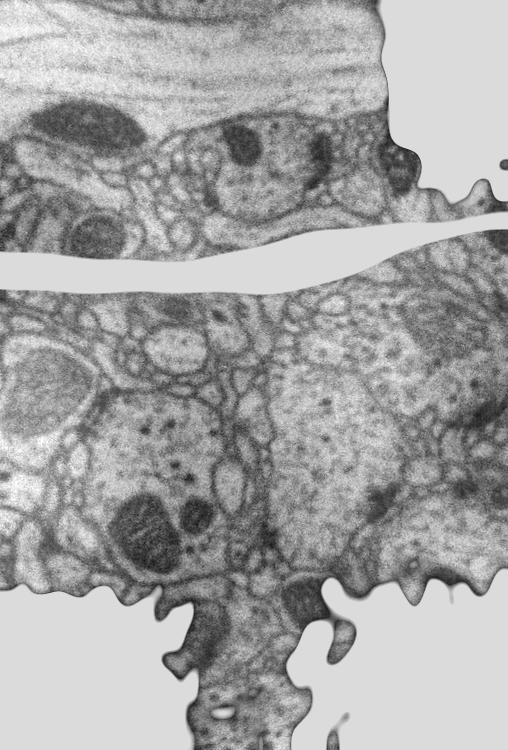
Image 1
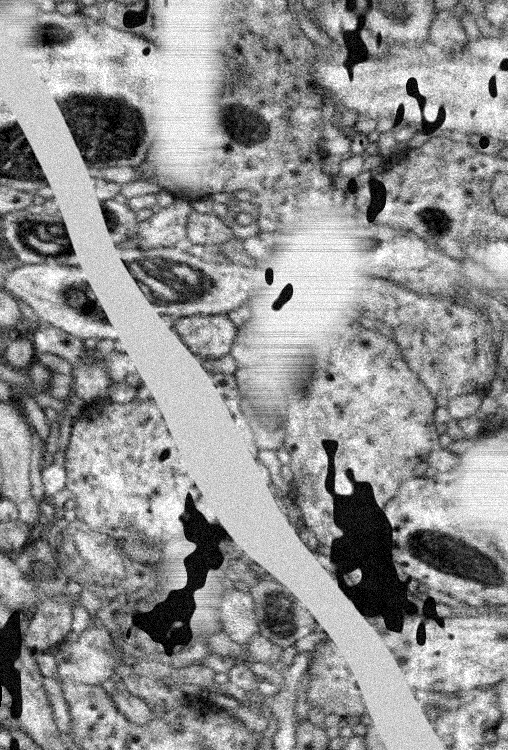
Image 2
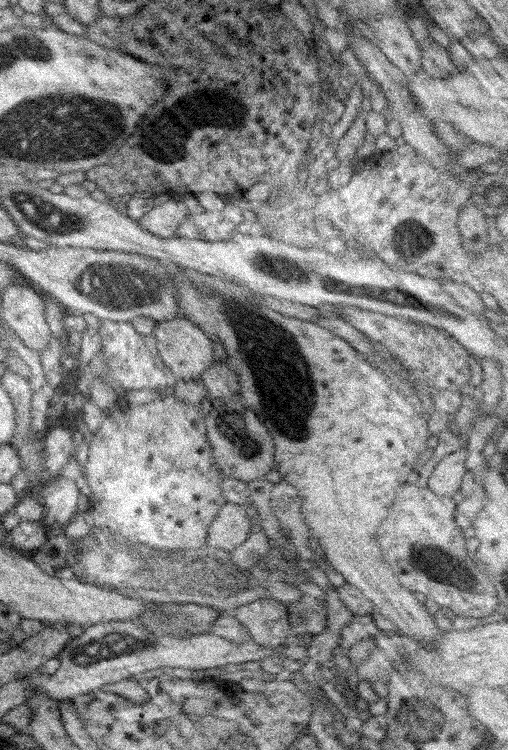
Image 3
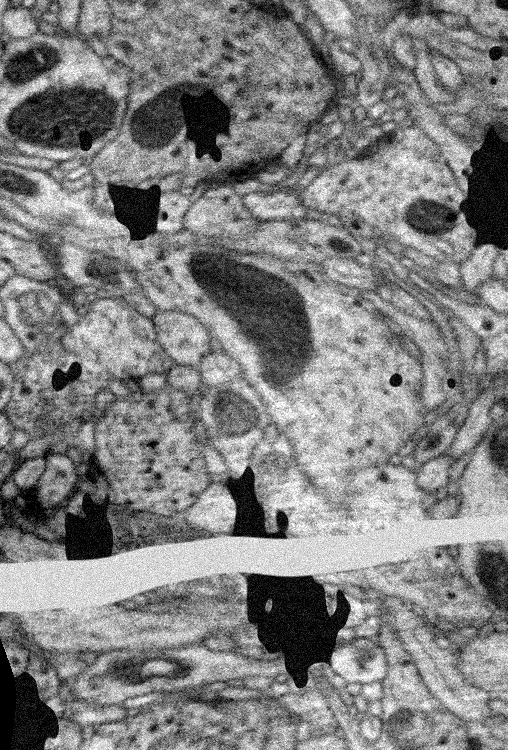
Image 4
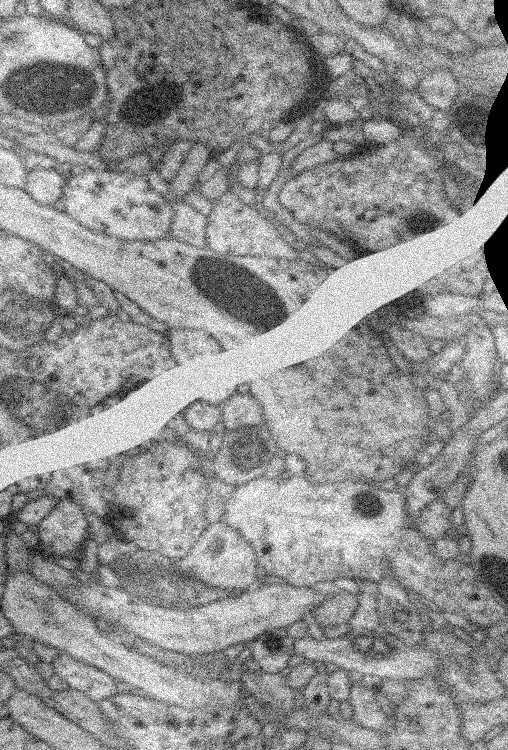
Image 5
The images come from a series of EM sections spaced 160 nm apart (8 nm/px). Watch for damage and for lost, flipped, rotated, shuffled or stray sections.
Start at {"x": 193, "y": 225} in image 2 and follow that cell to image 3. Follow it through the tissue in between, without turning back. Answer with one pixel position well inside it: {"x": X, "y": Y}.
{"x": 212, "y": 226}

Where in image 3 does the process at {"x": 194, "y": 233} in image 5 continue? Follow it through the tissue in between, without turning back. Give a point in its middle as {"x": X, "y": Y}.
{"x": 163, "y": 219}

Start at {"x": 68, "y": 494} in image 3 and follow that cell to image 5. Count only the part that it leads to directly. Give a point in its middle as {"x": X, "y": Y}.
{"x": 62, "y": 535}

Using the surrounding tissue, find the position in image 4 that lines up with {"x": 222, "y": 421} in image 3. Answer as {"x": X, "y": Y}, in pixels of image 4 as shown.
{"x": 219, "y": 395}

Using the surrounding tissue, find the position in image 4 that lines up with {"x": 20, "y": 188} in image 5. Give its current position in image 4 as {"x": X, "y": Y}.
{"x": 36, "y": 196}

